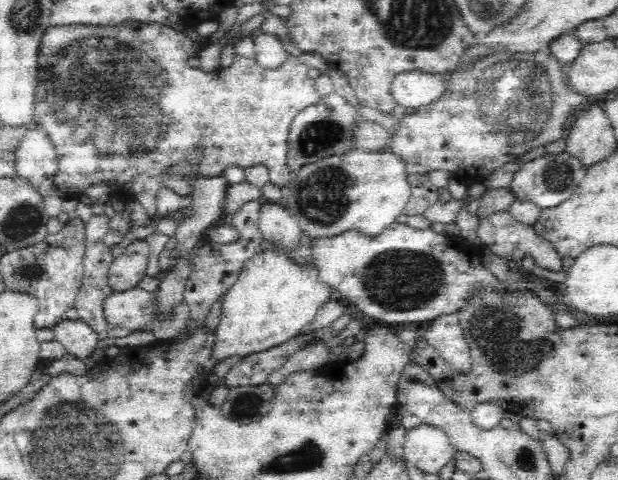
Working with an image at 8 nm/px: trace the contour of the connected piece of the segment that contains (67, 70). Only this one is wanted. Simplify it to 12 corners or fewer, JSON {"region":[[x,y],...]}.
{"region":[[164,25],[51,27],[34,120],[52,192],[92,186],[157,217],[159,172],[264,162],[318,104],[308,66],[215,72]]}

